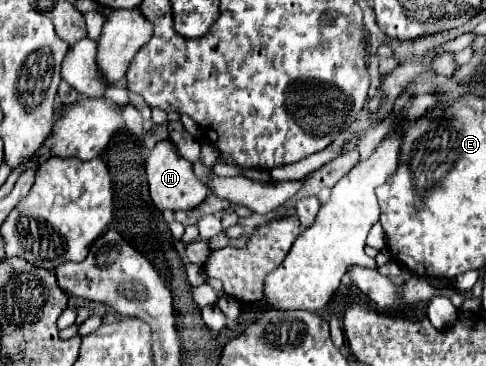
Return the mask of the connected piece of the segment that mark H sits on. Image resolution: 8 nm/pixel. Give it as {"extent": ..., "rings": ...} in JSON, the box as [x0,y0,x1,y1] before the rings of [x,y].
{"extent":[146,141,208,211],"rings":[[[160,141],[152,149],[150,157],[146,159],[146,179],[150,187],[152,203],[158,211],[190,211],[198,207],[208,197],[208,187],[194,175],[192,163],[178,155],[178,149],[172,141]]]}

